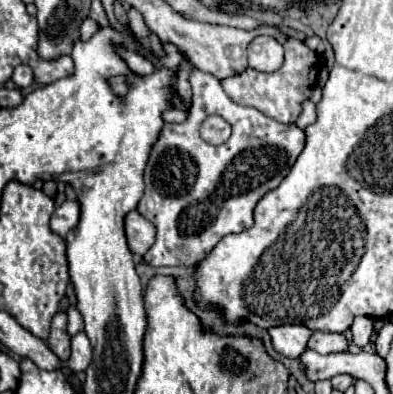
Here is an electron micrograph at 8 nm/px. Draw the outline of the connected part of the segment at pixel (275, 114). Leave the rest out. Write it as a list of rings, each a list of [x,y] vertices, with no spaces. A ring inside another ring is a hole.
[[[287,39],[283,43],[283,49],[285,49],[285,63],[281,69],[273,73],[261,73],[247,67],[245,71],[223,79],[221,85],[235,103],[255,107],[263,115],[273,117],[279,123],[295,123],[297,117],[301,115],[303,103],[311,99],[311,87],[315,85],[317,79],[317,53],[297,39]]]

